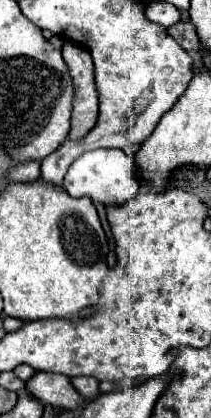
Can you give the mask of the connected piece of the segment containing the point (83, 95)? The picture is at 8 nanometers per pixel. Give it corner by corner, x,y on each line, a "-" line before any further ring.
65,41
63,45
63,59
69,67
73,85
75,85
75,99
73,99
73,115
71,115
71,131
69,141
83,139
97,123
99,115
99,97
95,87
95,73
93,61
87,49

